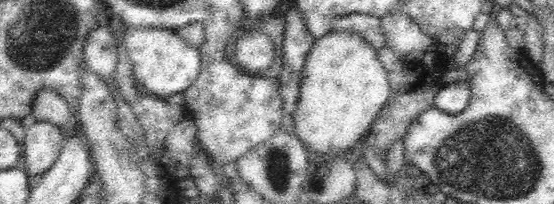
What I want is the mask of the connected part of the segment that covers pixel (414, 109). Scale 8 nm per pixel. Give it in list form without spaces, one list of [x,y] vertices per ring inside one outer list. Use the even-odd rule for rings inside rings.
[[[389,46],[382,47],[377,50],[379,60],[381,60],[384,69],[387,71],[389,85],[391,91],[378,111],[375,121],[369,128],[369,135],[365,135],[363,143],[360,144],[364,162],[369,165],[377,177],[387,185],[392,185],[397,175],[386,171],[385,161],[387,159],[387,151],[393,147],[393,144],[399,139],[403,139],[407,133],[411,121],[415,119],[422,111],[429,109],[434,105],[435,95],[443,89],[445,83],[441,80],[441,76],[453,66],[451,64],[451,56],[444,52],[434,49],[437,63],[433,65],[423,65],[415,62],[409,57],[399,57]]]

